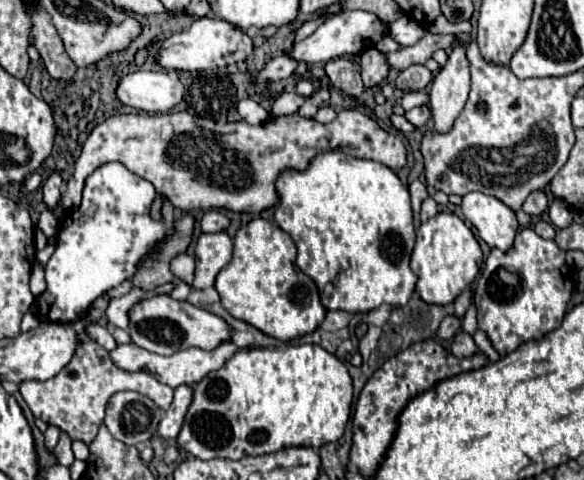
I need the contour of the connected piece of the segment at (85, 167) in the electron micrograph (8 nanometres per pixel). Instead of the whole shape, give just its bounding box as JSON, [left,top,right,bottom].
[62,109,406,219]

